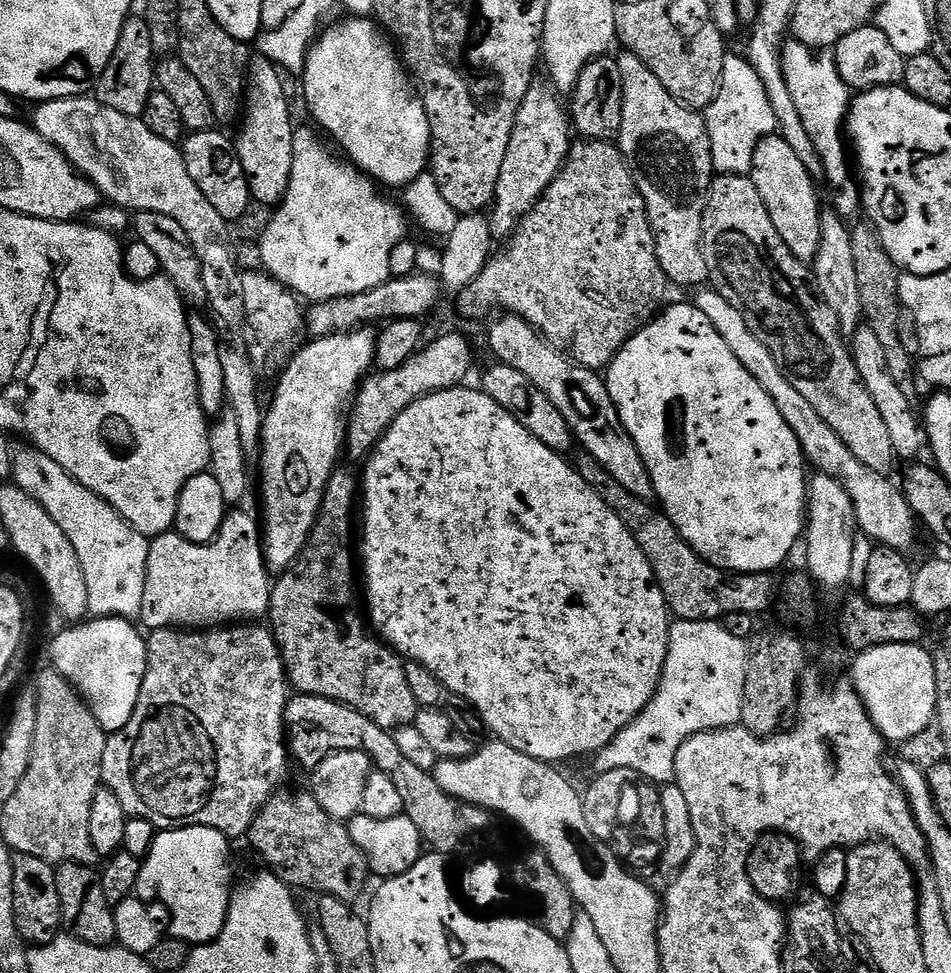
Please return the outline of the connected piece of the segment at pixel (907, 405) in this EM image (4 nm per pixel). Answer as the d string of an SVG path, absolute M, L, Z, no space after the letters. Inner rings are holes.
M861 326L850 338L850 351L866 390L870 390L870 398L874 398L874 406L878 406L878 411L882 413L882 419L886 422L886 431L890 433L890 446L894 446L901 461L903 459L908 460L907 462L915 461L919 457L916 455L919 454L920 447L923 449L926 444L922 420L917 413L916 416L912 413L913 405L906 398L906 394L898 390L894 378L890 378L886 366L886 349L882 346L882 342L878 342L874 330Z

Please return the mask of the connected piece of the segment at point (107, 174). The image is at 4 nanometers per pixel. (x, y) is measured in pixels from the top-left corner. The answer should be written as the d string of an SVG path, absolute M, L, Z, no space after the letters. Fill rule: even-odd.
M90 94L43 101L35 108L37 109L34 112L32 126L36 132L59 149L84 179L96 185L101 197L109 205L123 208L132 214L146 212L157 218L165 216L177 224L175 227L182 233L183 239L188 241L188 247L194 250L196 260L200 263L200 281L204 287L203 299L208 300L209 306L212 307L212 312L216 315L215 323L224 332L243 329L246 324L244 278L242 268L236 265L236 248L232 245L231 234L228 233L229 221L224 220L222 214L214 210L214 206L210 206L206 194L198 190L198 182L190 178L190 170L186 170L183 151L150 130L141 117L121 114Z

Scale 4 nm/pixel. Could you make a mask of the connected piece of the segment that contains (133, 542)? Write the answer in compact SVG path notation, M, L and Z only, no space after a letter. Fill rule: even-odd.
M31 446L17 447L12 454L12 480L30 498L34 498L62 526L62 534L70 538L70 546L82 562L86 574L88 611L96 618L119 617L135 621L142 610L142 594L146 586L146 558L149 537L134 530L102 498L82 486L54 458Z

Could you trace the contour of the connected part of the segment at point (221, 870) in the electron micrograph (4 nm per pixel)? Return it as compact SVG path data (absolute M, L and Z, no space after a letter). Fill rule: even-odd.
M206 826L189 828L169 828L157 831L152 849L144 857L140 866L140 877L136 883L139 899L152 902L157 896L168 907L172 915L171 935L184 940L189 946L210 944L220 936L228 917L228 906L232 903L234 883L232 884L232 848L229 837L218 830Z

